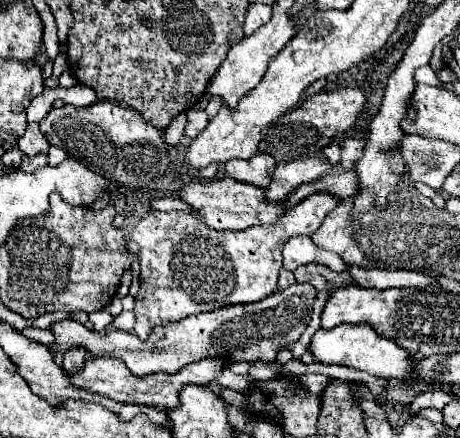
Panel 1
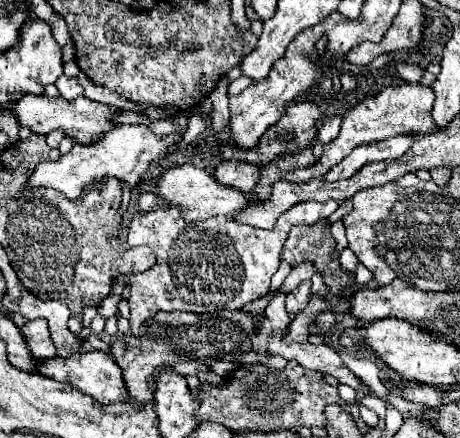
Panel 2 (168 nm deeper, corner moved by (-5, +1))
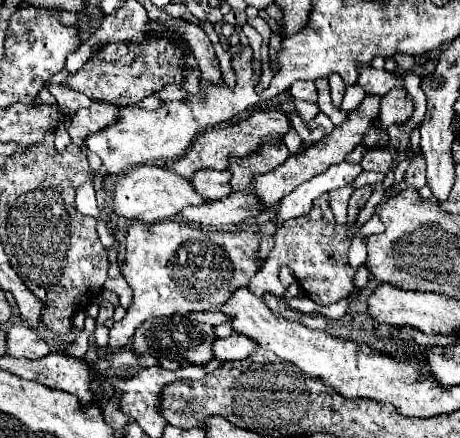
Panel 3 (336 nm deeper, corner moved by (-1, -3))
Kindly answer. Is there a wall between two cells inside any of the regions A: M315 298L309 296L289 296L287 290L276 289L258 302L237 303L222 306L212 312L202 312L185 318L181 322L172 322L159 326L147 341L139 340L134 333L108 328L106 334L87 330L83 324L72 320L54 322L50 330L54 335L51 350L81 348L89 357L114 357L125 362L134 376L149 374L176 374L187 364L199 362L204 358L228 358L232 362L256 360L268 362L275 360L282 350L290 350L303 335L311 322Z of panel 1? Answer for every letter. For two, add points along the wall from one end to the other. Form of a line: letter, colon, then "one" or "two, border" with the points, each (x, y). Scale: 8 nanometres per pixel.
A: one

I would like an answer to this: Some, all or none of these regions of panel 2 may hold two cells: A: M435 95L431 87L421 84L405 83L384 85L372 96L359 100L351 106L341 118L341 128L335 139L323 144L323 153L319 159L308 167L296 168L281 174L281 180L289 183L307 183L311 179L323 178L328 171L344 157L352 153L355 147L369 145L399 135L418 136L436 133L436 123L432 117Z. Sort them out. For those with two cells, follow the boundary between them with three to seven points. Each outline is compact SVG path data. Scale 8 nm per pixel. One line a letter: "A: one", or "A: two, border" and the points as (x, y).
A: one

